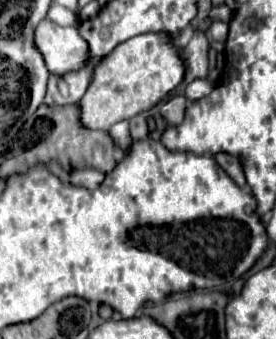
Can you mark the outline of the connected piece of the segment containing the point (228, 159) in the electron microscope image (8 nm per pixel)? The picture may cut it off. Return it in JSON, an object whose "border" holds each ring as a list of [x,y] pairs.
{"border":[[[215,154],[213,156],[215,160],[217,160],[217,164],[241,186],[241,188],[245,188],[247,186],[247,182],[245,182],[245,174],[243,174],[243,168],[241,168],[241,164],[239,164],[239,158],[235,158],[235,156],[229,156],[229,154]]]}

